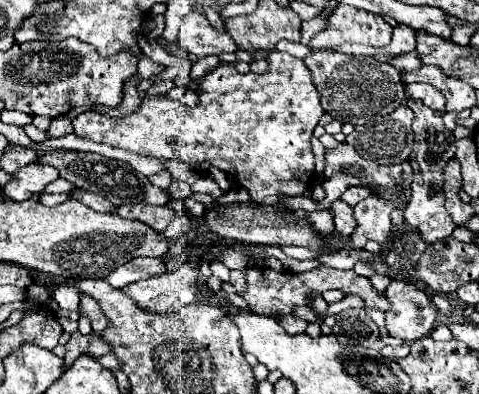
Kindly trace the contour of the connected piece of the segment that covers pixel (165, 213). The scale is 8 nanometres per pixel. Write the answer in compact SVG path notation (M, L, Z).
M146 203L122 205L122 207L116 209L116 213L124 219L134 219L134 221L140 221L140 223L152 227L158 235L164 235L168 223L174 219L172 209L158 207L158 205L146 205Z

